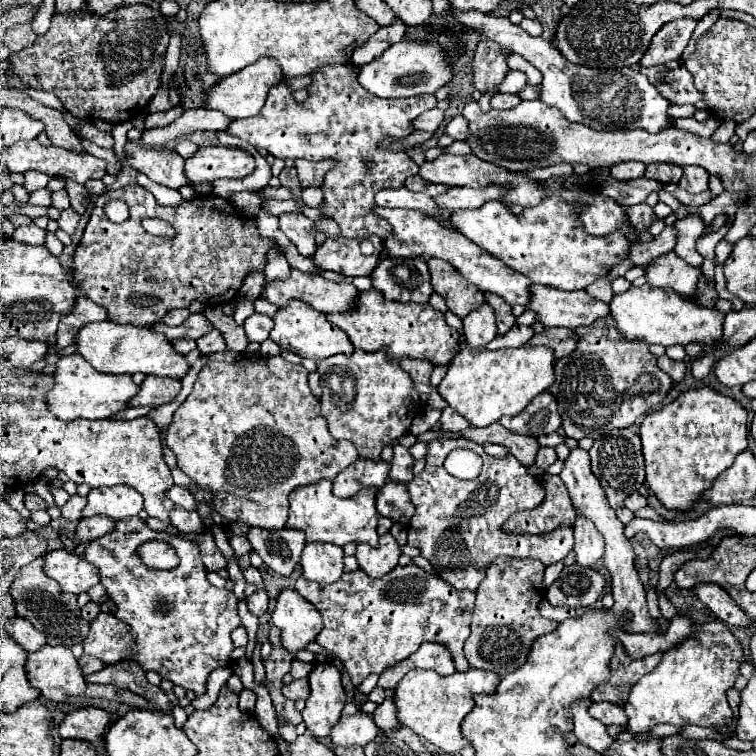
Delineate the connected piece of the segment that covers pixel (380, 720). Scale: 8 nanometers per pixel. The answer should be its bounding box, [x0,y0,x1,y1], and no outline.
[374,699,400,733]

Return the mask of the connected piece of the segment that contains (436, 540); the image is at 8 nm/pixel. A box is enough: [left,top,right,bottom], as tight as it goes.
[408,439,574,591]

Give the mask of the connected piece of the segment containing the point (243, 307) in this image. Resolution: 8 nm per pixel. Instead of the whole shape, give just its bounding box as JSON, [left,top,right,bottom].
[234,299,254,325]

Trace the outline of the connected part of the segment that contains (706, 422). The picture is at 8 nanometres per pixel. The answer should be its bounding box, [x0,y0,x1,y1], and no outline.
[640,387,748,513]

